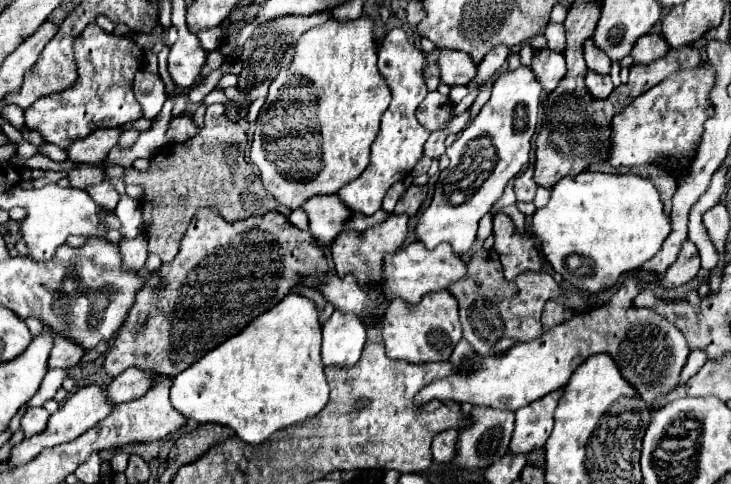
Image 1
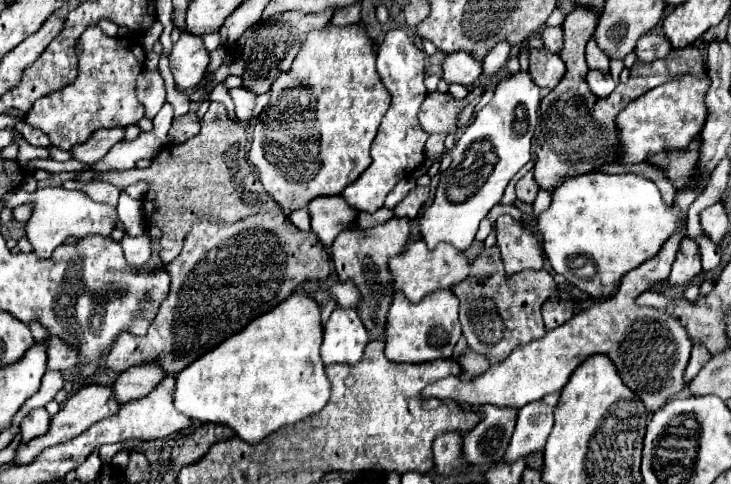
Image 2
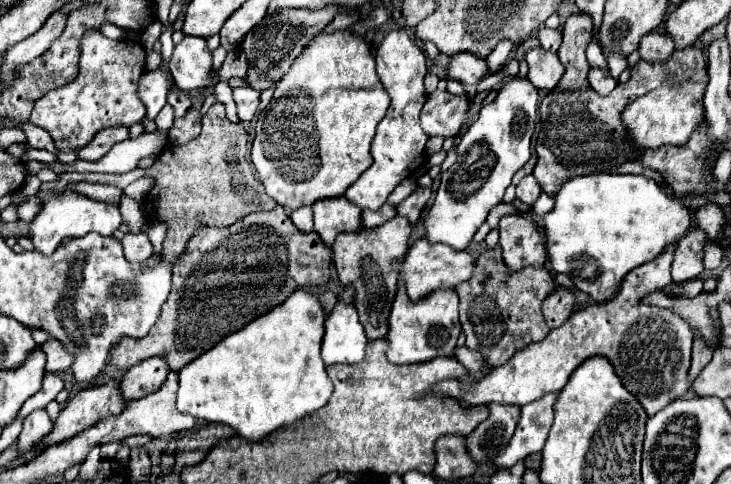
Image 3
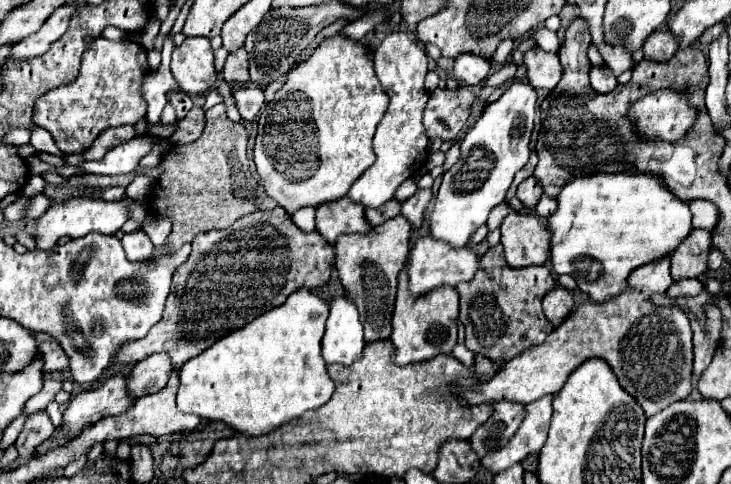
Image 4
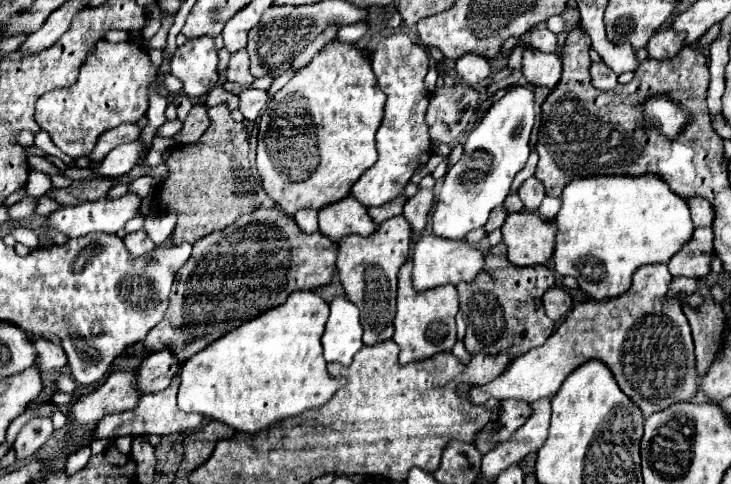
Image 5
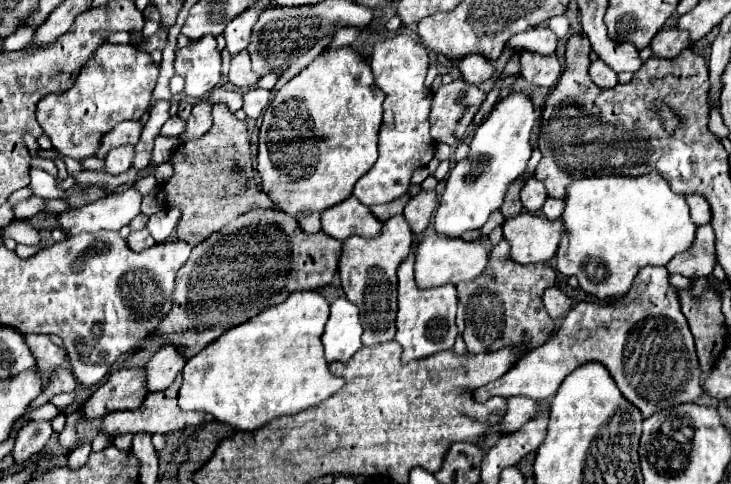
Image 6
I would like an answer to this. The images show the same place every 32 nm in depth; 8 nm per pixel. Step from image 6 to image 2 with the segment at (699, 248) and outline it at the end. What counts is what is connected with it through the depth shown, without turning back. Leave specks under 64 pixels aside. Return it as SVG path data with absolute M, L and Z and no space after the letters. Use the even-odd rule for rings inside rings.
M680 242L680 250L676 254L676 260L672 264L672 274L668 284L670 286L682 286L686 282L690 282L694 276L698 276L702 272L702 264L700 264L700 250L694 244L684 244Z

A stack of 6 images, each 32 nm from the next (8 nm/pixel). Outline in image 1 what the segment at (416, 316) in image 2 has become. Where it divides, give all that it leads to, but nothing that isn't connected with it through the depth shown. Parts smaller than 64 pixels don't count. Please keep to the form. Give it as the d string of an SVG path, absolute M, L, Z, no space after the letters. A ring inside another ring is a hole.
M448 290L424 296L418 304L406 304L400 298L394 298L384 316L382 336L386 344L386 356L392 360L406 360L412 364L448 360L452 348L462 338L462 326L458 320L458 302Z

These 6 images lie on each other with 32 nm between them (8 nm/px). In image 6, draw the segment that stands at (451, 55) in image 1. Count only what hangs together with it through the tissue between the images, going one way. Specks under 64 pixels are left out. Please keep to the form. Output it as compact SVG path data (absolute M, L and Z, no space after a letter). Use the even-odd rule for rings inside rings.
M466 56L460 62L460 76L468 84L482 84L496 76L496 68L484 56Z

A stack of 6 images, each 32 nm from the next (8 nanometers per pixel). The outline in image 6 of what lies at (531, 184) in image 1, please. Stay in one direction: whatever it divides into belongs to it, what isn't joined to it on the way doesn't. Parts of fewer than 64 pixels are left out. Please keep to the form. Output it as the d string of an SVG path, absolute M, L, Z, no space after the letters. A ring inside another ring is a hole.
M530 178L524 188L522 188L522 194L520 194L520 200L522 200L522 206L528 210L528 212L540 212L544 202L546 202L548 194L546 194L546 188L544 184L540 184L540 180L536 178Z

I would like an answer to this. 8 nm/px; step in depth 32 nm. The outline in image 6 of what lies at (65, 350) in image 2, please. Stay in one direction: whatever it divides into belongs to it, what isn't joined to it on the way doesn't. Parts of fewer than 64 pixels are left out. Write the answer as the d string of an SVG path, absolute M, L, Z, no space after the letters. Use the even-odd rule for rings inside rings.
M24 334L24 340L38 360L38 370L50 370L66 362L64 350L58 344L50 342L46 334Z

